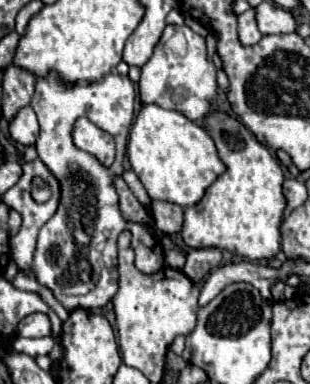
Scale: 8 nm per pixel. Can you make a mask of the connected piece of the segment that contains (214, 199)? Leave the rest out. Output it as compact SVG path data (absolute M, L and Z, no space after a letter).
M223 109L211 113L207 121L201 121L201 125L215 141L225 173L215 179L199 203L185 209L181 231L185 245L191 249L219 247L251 261L273 259L281 249L279 227L285 215L285 197L281 191L285 175L281 163L243 123L227 115Z

